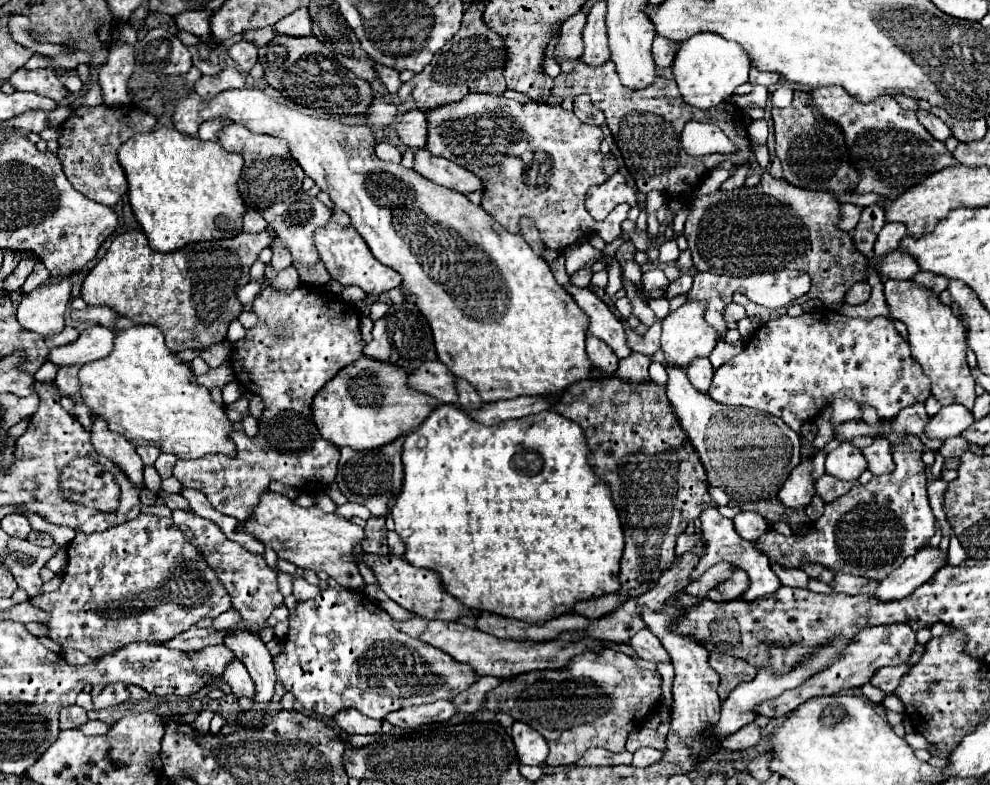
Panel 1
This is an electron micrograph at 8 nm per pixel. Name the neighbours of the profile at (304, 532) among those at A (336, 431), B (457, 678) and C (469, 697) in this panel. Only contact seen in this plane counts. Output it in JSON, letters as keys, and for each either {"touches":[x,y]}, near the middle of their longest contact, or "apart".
{"A":"apart","B":{"touches":[351,588]},"C":"apart"}

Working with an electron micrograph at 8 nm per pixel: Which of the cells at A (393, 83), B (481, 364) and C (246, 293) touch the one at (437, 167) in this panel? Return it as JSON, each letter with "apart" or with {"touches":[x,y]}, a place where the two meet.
{"A":"apart","B":{"touches":[437,183]},"C":"apart"}

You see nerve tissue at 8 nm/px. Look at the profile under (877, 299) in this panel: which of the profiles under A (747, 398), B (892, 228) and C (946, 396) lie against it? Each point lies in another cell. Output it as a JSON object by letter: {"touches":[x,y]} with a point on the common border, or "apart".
{"A":{"touches":[862,316]},"B":"apart","C":{"touches":[885,298]}}

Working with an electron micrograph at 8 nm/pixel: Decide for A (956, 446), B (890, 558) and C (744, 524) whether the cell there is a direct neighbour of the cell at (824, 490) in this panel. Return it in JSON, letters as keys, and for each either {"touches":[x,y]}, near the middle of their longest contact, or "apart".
{"A":"apart","B":{"touches":[842,495]},"C":"apart"}

